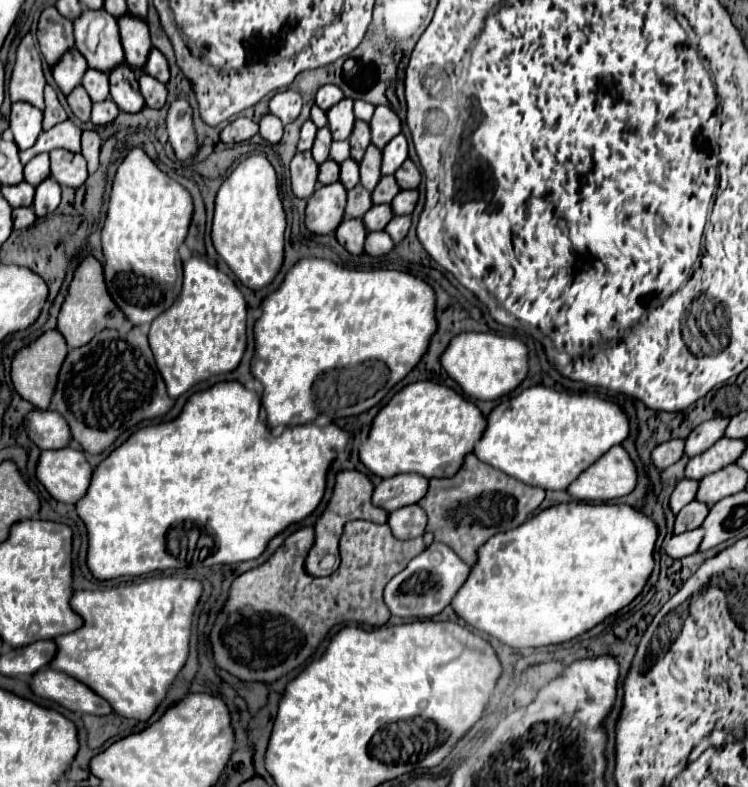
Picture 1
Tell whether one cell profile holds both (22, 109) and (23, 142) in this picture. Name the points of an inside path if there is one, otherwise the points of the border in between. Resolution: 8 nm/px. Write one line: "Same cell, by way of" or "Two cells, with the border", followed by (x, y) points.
Same cell, by way of (22, 133)

